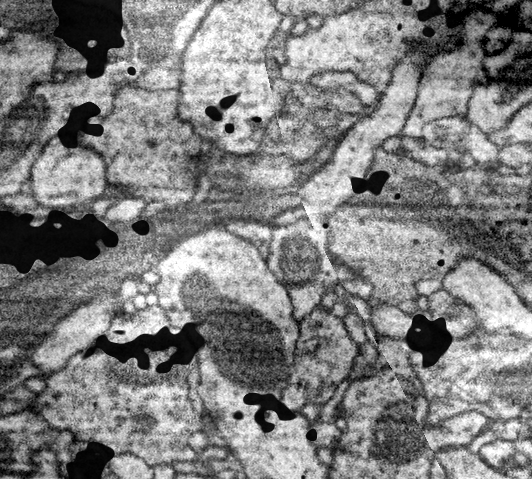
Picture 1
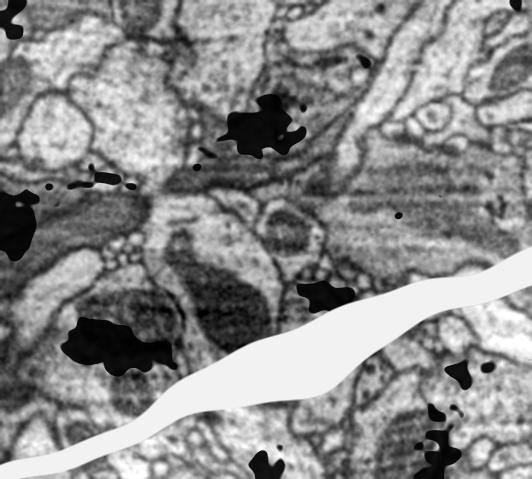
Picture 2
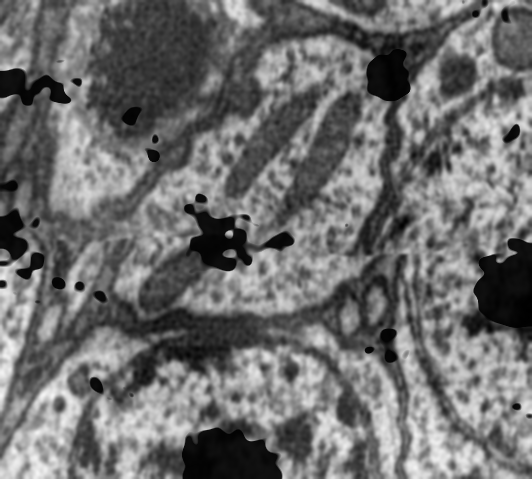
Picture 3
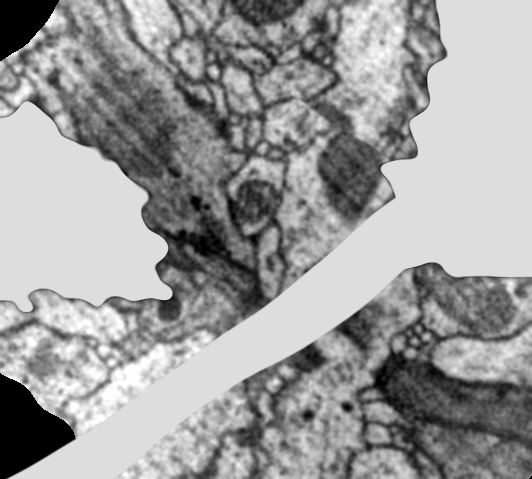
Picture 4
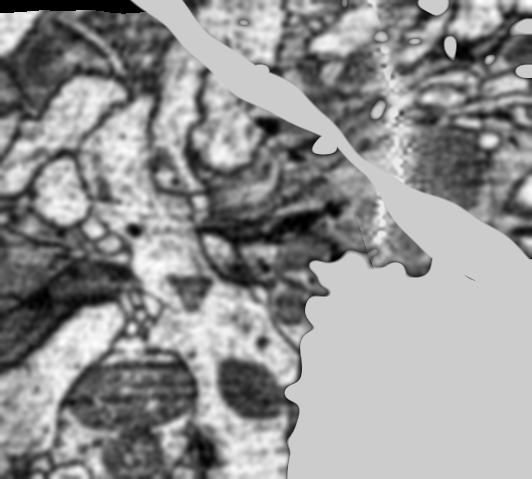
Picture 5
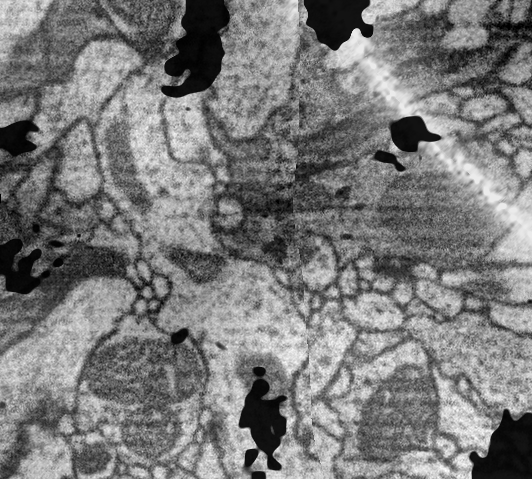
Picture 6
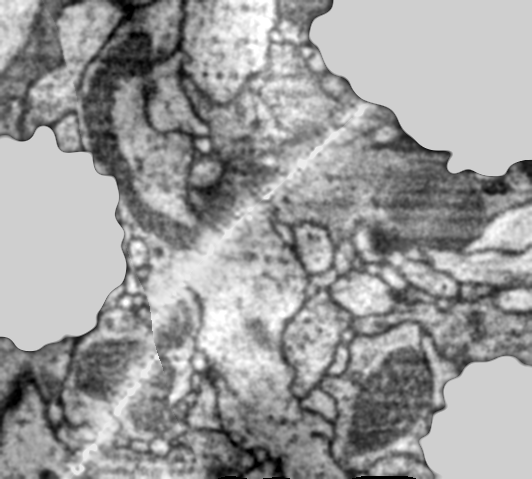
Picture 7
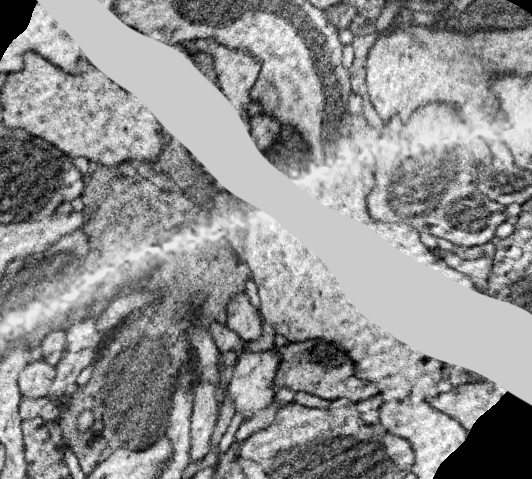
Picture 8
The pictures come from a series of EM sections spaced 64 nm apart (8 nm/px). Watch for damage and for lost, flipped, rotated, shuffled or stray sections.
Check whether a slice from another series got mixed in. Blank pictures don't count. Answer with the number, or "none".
3

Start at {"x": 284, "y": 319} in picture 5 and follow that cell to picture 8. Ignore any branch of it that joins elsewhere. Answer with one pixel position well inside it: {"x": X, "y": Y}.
{"x": 242, "y": 316}

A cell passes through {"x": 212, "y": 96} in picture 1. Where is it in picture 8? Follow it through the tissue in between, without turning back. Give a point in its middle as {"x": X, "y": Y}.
{"x": 92, "y": 116}

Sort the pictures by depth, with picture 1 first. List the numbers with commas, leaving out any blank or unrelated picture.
1, 2, 4, 5, 6, 7, 8

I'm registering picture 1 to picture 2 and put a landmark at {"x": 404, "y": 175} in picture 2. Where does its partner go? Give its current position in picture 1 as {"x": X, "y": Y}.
{"x": 406, "y": 186}

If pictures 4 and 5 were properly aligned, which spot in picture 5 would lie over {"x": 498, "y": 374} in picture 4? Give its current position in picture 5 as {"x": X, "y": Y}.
{"x": 53, "y": 355}

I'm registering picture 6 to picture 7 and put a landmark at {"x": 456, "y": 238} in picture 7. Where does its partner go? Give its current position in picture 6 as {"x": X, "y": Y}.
{"x": 460, "y": 253}

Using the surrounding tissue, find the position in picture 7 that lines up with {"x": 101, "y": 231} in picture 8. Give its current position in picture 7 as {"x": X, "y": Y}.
{"x": 318, "y": 87}

